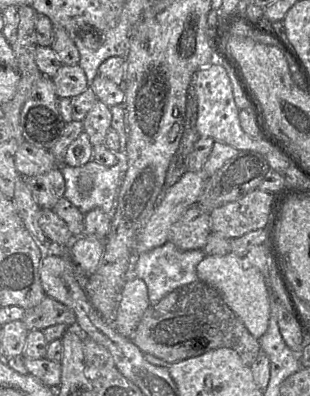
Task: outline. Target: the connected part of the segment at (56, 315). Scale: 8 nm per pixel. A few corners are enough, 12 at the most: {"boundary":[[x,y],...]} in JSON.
{"boundary":[[49,296],[26,309],[28,330],[76,326],[74,312]]}

